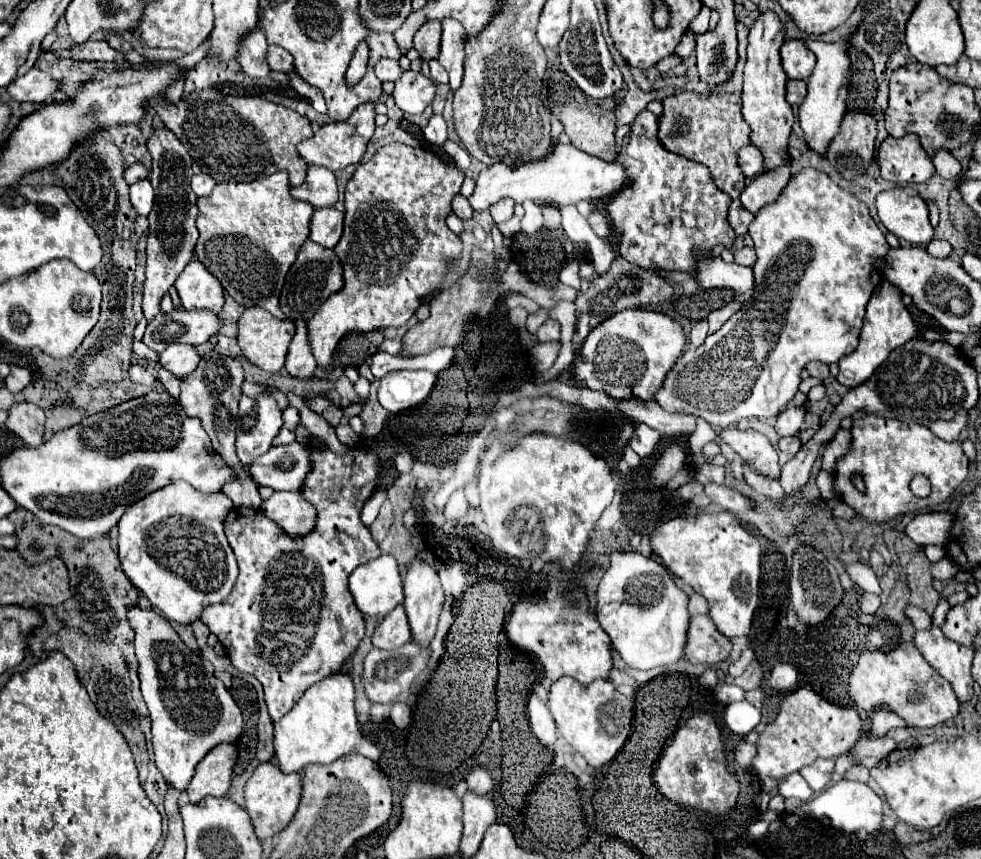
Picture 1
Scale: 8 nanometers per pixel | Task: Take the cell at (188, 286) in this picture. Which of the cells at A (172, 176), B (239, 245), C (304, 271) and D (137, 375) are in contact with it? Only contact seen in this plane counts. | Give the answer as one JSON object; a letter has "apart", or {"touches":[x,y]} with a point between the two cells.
{"A":{"touches":[181,270]},"B":{"touches":[211,273]},"C":"apart","D":"apart"}

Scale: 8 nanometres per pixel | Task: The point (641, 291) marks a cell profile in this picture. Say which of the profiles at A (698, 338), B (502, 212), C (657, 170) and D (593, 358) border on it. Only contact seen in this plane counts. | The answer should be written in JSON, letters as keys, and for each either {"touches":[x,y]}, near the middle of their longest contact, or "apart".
{"A":"apart","B":"apart","C":{"touches":[636,264]},"D":{"touches":[611,316]}}

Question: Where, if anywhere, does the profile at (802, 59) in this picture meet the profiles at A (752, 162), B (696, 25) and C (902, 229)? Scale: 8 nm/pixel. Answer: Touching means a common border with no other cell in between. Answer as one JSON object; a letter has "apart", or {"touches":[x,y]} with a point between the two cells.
{"A":"apart","B":"apart","C":"apart"}

